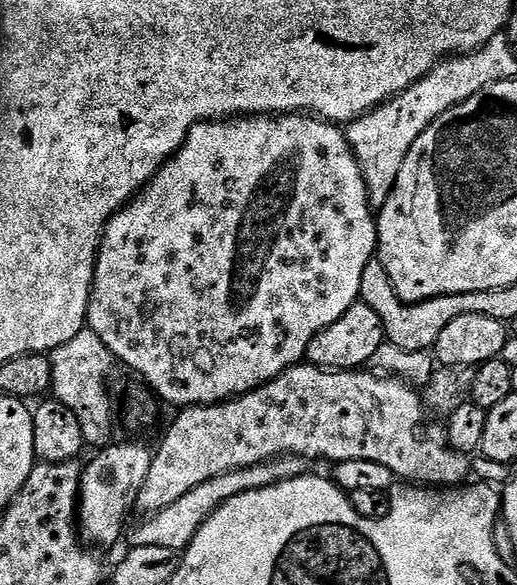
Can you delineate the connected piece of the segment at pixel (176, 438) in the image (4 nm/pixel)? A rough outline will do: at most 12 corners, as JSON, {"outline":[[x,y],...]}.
{"outline":[[300,362],[185,408],[136,509],[249,466],[381,462],[459,486],[455,451],[406,381]]}

